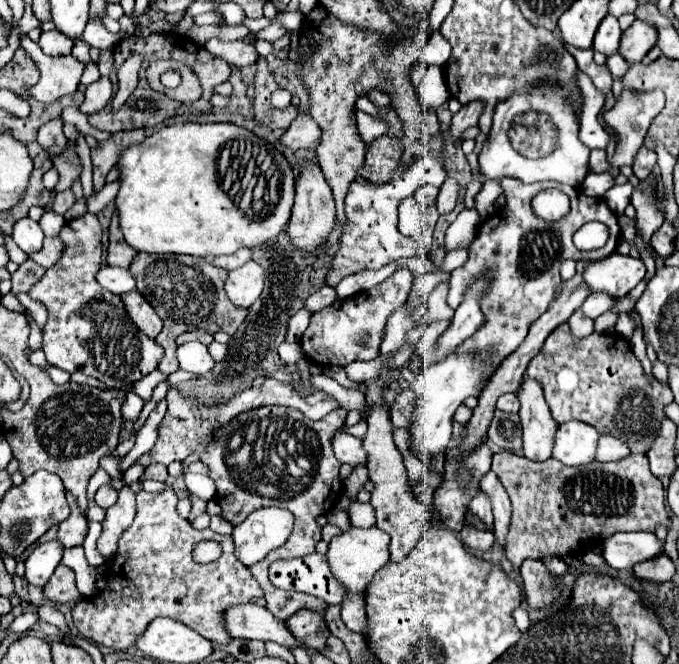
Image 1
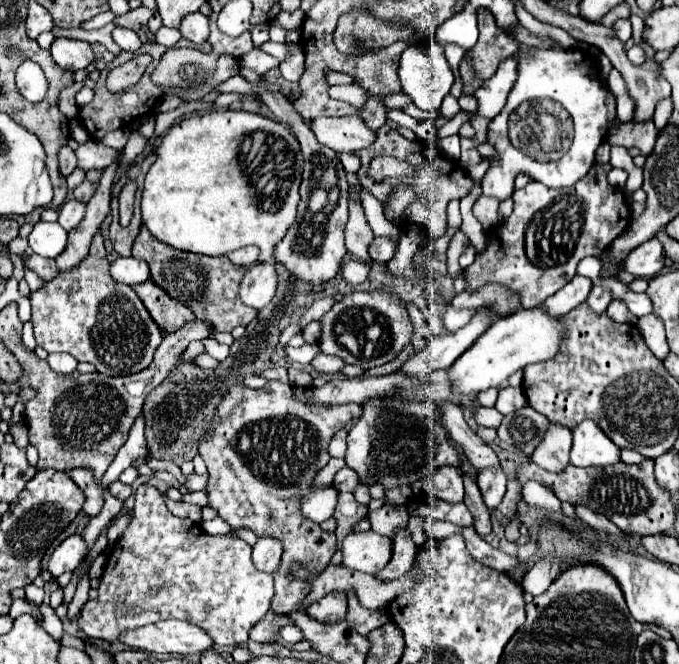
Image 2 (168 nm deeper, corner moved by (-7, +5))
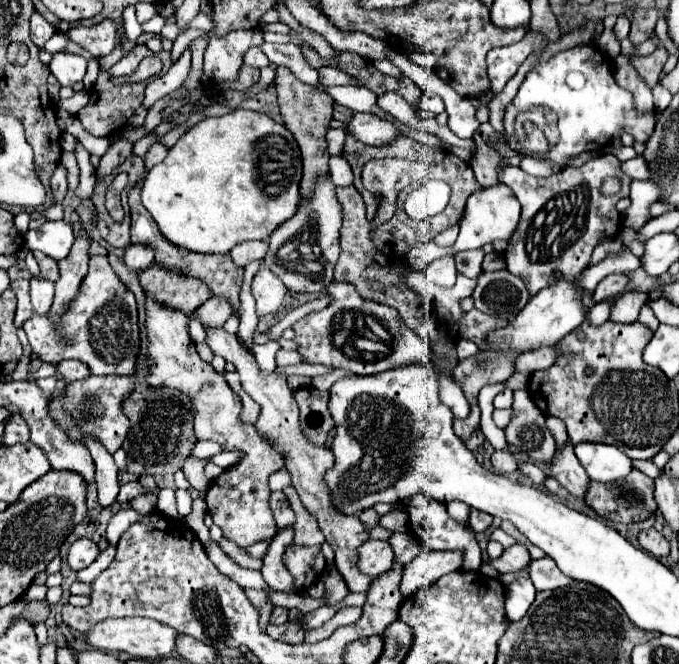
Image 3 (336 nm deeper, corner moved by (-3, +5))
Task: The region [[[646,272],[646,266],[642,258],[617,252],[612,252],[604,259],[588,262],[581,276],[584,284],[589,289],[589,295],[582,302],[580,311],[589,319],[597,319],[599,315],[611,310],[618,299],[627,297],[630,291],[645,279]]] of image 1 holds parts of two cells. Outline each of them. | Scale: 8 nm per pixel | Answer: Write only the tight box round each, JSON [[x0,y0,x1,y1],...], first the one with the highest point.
[[581,252,646,300],[580,293,617,319]]

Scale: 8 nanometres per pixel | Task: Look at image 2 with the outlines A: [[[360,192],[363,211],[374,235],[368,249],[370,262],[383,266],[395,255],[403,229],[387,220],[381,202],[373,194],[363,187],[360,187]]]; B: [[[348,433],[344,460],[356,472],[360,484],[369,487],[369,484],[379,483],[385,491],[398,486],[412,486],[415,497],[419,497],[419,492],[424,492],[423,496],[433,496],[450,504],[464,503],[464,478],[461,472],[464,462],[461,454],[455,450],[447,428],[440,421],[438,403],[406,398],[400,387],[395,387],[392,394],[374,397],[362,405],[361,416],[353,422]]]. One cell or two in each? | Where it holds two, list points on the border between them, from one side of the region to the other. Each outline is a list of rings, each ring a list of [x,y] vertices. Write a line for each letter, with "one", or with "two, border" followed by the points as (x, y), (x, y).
A: two, border (374, 237), (386, 237), (396, 245)
B: two, border (460, 470), (444, 465), (421, 477), (411, 485)

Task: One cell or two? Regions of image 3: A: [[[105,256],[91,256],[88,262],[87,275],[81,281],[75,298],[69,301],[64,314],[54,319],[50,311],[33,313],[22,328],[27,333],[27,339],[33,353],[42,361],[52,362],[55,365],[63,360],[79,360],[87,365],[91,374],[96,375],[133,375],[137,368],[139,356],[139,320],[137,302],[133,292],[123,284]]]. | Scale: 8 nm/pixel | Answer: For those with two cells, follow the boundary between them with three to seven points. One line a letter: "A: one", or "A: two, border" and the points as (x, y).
A: one

